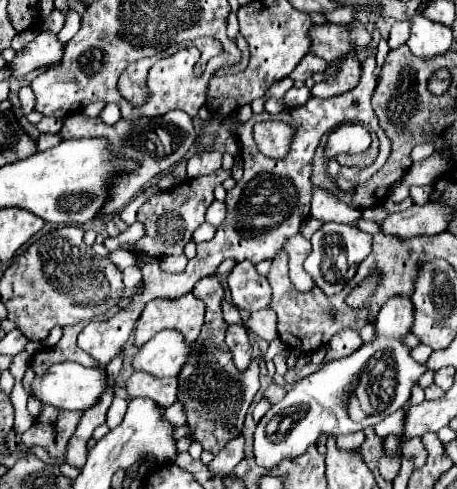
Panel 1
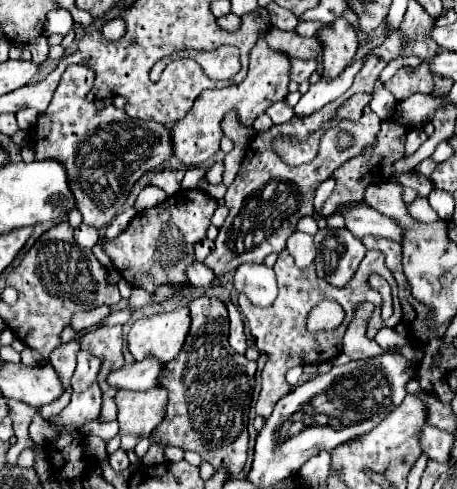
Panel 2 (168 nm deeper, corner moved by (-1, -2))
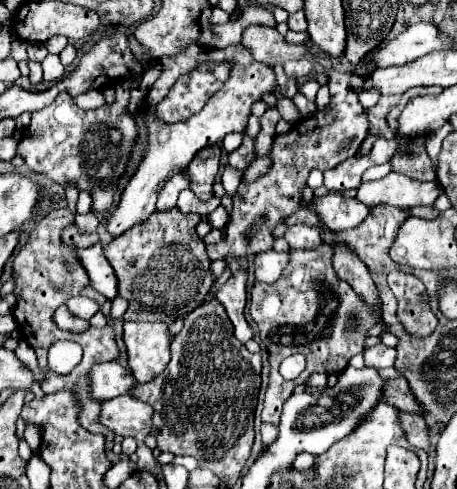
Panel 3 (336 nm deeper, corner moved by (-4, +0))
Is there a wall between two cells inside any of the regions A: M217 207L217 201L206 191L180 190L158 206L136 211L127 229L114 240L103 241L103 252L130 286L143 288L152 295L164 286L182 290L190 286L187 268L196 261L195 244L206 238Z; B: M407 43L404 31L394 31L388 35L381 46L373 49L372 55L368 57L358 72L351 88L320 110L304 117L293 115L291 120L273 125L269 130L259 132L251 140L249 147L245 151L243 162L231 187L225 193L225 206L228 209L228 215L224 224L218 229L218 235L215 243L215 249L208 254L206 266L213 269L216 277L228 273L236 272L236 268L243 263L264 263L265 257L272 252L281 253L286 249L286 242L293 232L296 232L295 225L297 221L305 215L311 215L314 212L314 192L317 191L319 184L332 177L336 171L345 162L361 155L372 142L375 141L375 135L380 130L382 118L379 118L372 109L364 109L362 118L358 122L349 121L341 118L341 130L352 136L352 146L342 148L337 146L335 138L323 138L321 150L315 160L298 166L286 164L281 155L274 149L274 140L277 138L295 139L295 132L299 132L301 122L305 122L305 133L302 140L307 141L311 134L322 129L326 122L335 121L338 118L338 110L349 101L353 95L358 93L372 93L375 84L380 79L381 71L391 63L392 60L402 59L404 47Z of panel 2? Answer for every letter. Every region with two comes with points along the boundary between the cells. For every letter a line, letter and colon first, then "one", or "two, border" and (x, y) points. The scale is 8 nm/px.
A: one
B: one

